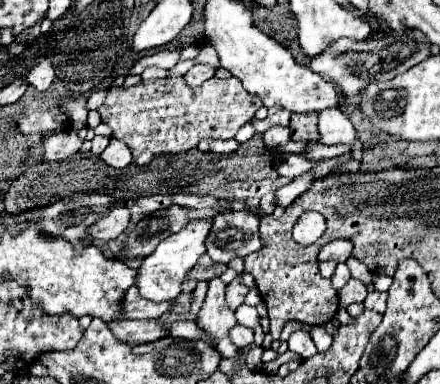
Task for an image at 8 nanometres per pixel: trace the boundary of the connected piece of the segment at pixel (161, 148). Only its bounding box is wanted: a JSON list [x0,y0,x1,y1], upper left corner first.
[98,78,262,166]

